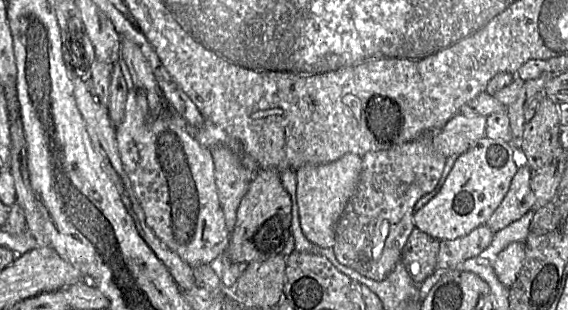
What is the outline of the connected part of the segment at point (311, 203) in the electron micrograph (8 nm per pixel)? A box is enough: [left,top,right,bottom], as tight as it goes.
[296,153,362,248]

